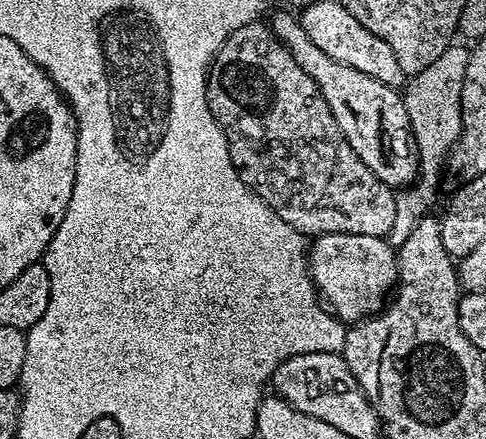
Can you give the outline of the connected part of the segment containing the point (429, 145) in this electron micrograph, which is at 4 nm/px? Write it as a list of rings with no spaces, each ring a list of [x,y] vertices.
[[[451,44],[450,48],[444,51],[444,55],[440,55],[440,59],[436,59],[436,63],[432,63],[432,67],[428,67],[424,71],[417,73],[409,82],[410,86],[407,84],[404,89],[408,119],[414,132],[414,141],[418,145],[418,160],[421,162],[421,165],[420,180],[417,182],[417,185],[419,184],[418,193],[406,193],[410,191],[402,191],[397,194],[396,223],[390,232],[390,237],[395,246],[402,245],[404,239],[408,239],[408,235],[412,235],[412,231],[418,225],[419,221],[427,216],[428,209],[426,209],[426,205],[430,205],[434,201],[434,192],[438,189],[438,176],[442,173],[442,165],[444,169],[450,150],[453,149],[458,141],[458,136],[462,134],[462,80],[470,62],[470,53],[464,46],[458,44]]]

